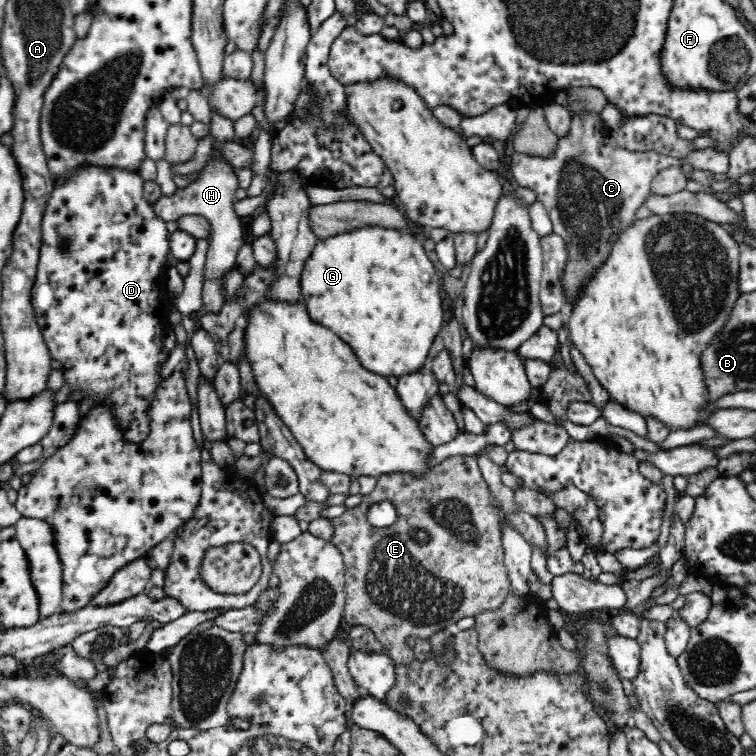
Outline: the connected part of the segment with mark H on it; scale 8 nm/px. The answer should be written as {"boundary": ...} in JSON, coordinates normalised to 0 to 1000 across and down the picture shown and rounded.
{"boundary":[[[286,196],[265,234],[243,250],[235,250],[229,259],[217,259],[201,270],[204,282],[218,292],[233,294],[238,286],[262,284],[275,290],[279,310],[271,344],[267,396],[275,415],[288,415],[299,402],[295,388],[295,362],[311,352],[312,337],[328,313],[327,299],[310,280],[311,255],[316,249],[312,225],[294,213],[292,198]]]}

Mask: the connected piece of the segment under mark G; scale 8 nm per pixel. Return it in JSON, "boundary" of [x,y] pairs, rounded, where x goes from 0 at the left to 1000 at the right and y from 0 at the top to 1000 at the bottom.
{"boundary":[[[495,299],[423,316],[403,344],[398,389],[410,421],[458,450],[481,487],[526,500],[554,491],[566,479],[566,463],[583,438],[591,413],[583,368],[549,310]]]}

